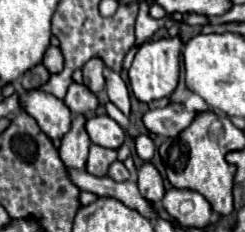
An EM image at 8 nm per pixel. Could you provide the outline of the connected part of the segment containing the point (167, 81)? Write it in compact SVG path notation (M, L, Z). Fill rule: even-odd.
M180 34L174 38L162 38L162 40L150 40L140 46L140 50L134 56L134 62L128 70L132 92L142 102L152 102L164 96L170 96L178 84L178 72L180 72L180 50L183 43Z

